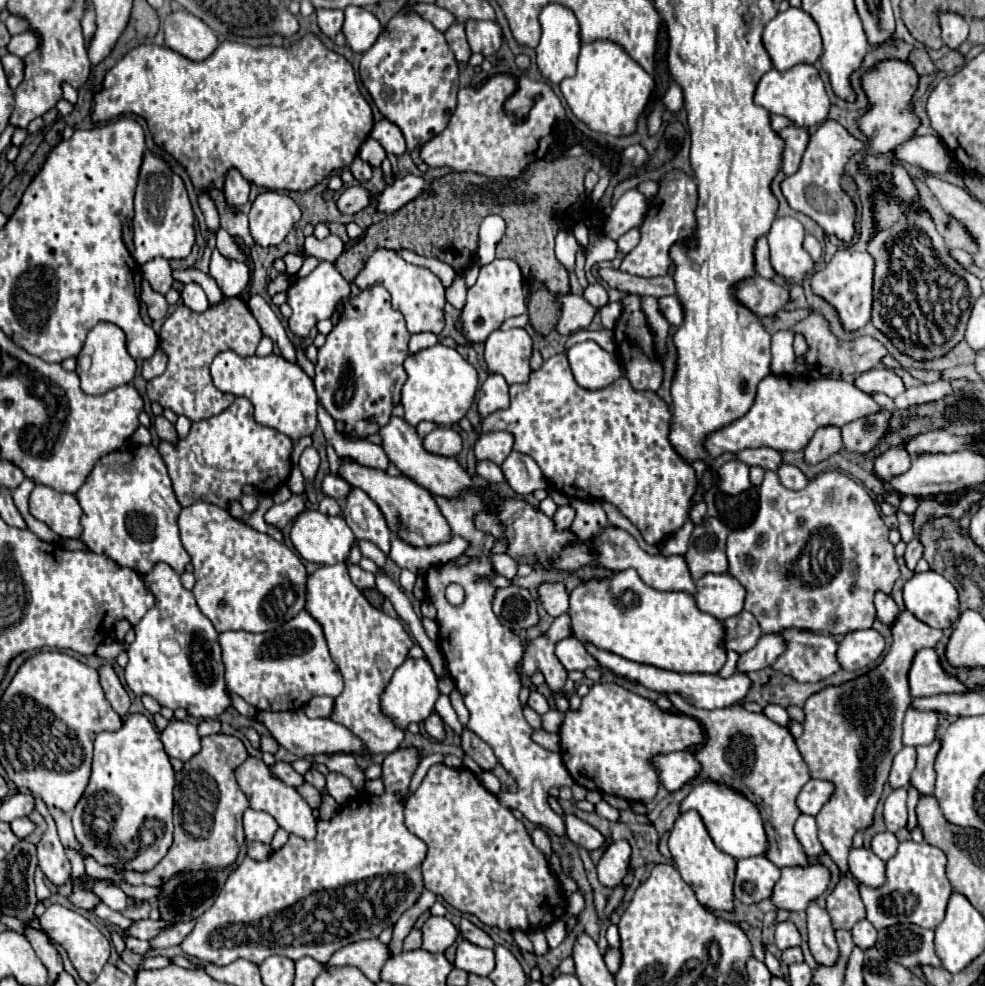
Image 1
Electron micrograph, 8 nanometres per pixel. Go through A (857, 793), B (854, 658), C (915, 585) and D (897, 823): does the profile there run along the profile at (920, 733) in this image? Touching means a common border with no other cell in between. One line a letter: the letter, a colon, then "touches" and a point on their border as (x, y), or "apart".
A: touches (902, 726)
B: apart
C: apart
D: apart

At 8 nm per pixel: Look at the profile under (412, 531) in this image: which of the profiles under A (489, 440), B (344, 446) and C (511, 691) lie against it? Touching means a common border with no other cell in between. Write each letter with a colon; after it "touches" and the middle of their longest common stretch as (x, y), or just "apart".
A: apart
B: touches (363, 464)
C: touches (443, 514)

